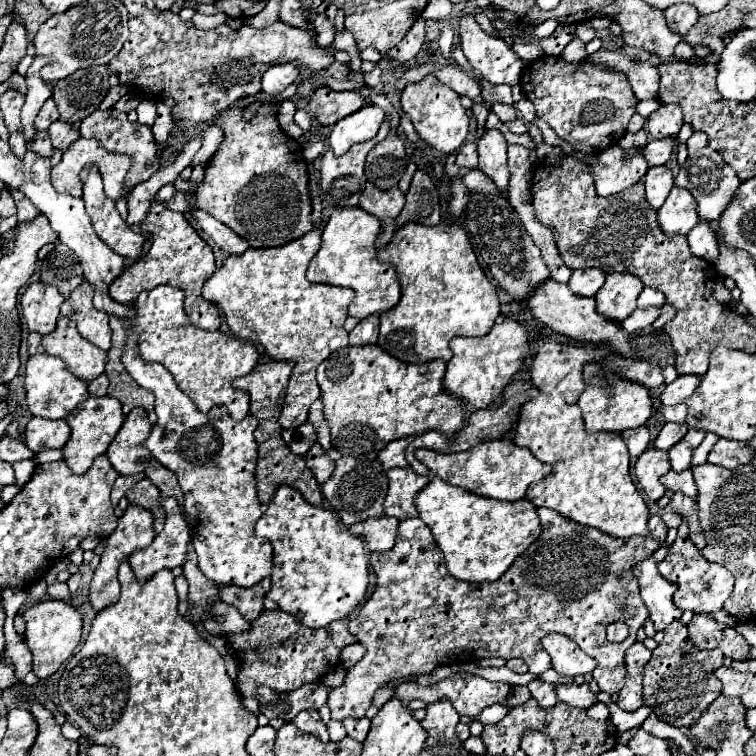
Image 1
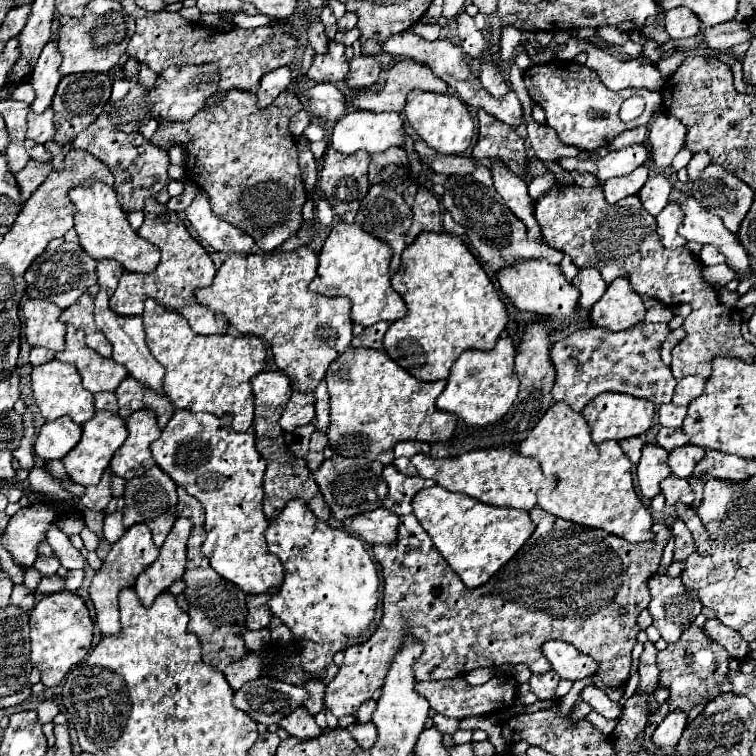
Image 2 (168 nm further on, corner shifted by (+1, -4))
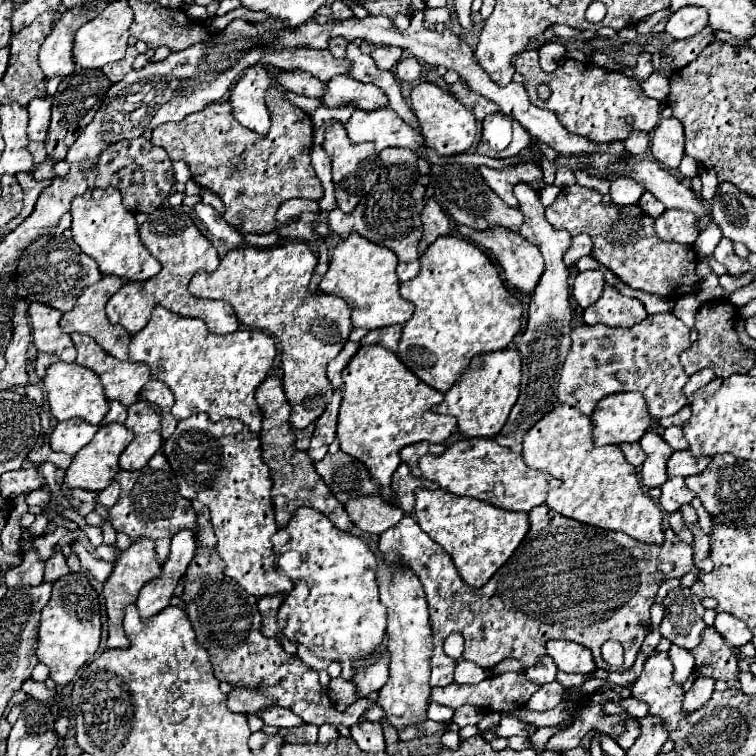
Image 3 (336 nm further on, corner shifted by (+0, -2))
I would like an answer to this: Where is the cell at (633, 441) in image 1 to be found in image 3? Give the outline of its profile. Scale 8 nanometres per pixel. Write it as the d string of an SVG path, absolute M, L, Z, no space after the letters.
M622 443L620 449L622 449L624 457L628 459L628 463L634 465L634 467L640 467L644 463L644 459L646 459L646 453L642 451L640 443Z

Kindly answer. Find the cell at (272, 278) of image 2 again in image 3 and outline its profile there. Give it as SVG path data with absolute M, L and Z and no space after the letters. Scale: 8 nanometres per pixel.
M288 241L288 243L280 243L274 247L236 247L232 251L228 251L218 269L212 273L200 271L192 277L188 289L194 297L200 299L222 299L228 301L240 323L248 325L248 327L256 327L260 331L268 331L280 345L282 345L282 371L284 371L284 393L286 399L292 407L290 413L290 423L292 427L304 429L306 425L310 425L312 421L316 421L326 405L330 403L332 397L332 385L326 377L326 367L328 361L334 359L344 343L348 341L348 335L352 331L352 323L350 323L350 307L346 305L344 299L335 295L312 295L308 291L308 283L312 277L312 271L318 263L318 257L310 251L310 247L306 243L300 241Z

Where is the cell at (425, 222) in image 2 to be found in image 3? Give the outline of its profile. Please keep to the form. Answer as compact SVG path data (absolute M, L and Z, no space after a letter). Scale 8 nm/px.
M434 199L426 201L426 207L422 211L422 223L424 223L424 237L418 245L420 253L424 253L426 247L434 243L438 237L450 233L450 219Z

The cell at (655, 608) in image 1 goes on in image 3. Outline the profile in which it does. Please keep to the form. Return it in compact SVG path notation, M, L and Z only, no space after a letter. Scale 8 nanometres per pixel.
M678 587L670 591L662 603L666 605L666 617L660 625L662 637L684 649L694 649L700 645L706 629L702 621L704 607L700 597L696 597L690 589Z

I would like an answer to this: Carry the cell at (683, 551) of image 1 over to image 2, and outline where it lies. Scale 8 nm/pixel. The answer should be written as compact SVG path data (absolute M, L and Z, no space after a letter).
M677 519L673 525L671 525L671 531L675 535L675 551L673 551L673 561L687 561L687 557L691 553L695 553L695 543L693 543L693 537L691 537L691 531L687 529L687 525Z

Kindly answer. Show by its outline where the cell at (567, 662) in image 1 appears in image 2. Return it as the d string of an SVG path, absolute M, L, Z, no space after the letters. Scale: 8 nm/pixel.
M547 641L543 645L543 655L549 659L553 671L561 679L583 679L597 673L597 663L589 655L577 651L571 643L565 641Z

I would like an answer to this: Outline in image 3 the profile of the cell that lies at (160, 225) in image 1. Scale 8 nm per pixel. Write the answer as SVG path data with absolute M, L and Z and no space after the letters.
M168 203L160 205L154 213L148 215L146 223L140 227L140 241L162 263L162 271L148 281L122 285L122 289L106 305L106 315L112 325L120 325L130 335L134 335L142 327L146 327L146 323L150 321L152 309L156 305L162 305L170 309L172 313L202 319L212 333L224 335L224 333L232 333L240 329L240 321L234 319L234 309L228 303L212 301L212 299L196 299L188 293L190 279L200 269L212 271L214 267L218 267L220 259L218 259L218 251L214 249L214 245L198 231L190 213L184 207L172 207Z

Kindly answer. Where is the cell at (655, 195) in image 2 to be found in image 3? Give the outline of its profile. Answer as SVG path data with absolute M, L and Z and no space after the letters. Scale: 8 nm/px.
M648 191L640 197L638 205L640 205L640 209L642 209L648 217L654 217L654 219L660 217L660 215L664 213L664 209L666 209L666 207L664 207L652 193L648 193Z

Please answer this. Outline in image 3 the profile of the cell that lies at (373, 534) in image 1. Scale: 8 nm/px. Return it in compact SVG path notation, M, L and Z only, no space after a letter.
M378 495L354 497L352 501L346 501L346 511L356 527L370 535L384 533L404 517L404 511L400 507L384 503Z

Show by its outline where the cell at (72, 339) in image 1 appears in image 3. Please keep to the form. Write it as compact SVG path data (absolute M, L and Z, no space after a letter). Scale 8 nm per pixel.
M72 333L72 341L78 349L78 359L76 363L92 369L98 373L98 377L102 379L102 385L104 385L104 391L106 391L106 397L110 401L120 401L122 405L130 407L138 401L138 395L140 395L140 389L146 385L148 379L152 379L152 373L148 369L148 365L144 363L130 363L130 361L120 361L112 355L108 355L92 337L88 335L82 335L82 333Z

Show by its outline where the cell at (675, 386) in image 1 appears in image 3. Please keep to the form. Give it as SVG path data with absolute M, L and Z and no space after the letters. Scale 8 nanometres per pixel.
M702 369L702 371L694 373L694 375L688 379L686 387L684 387L684 395L688 395L688 399L690 399L700 387L708 385L712 379L716 379L716 373L714 373L712 369Z

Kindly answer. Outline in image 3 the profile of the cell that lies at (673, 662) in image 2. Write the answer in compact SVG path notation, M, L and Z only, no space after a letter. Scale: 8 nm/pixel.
M708 627L704 631L702 643L690 653L696 657L696 667L694 667L696 677L722 679L728 683L728 687L740 689L738 657L732 651L732 647L720 637L720 633L716 633L714 627Z

